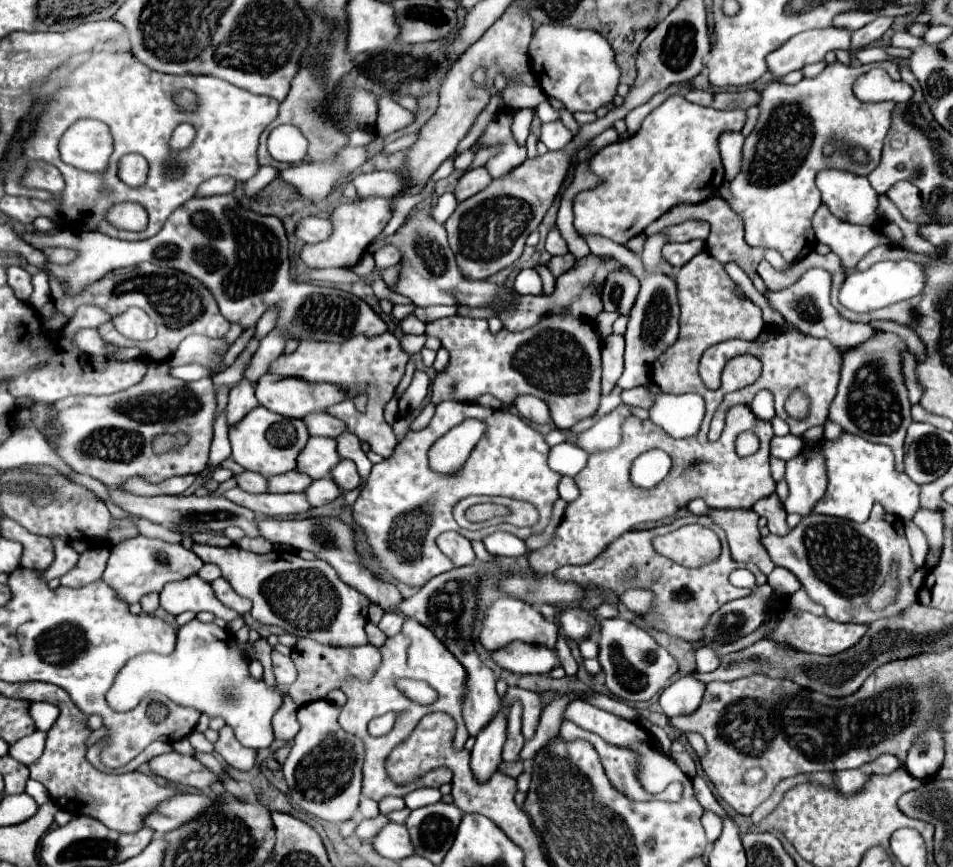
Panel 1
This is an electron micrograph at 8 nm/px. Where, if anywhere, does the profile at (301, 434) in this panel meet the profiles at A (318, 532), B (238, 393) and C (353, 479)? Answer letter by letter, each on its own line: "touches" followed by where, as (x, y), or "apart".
A: apart
B: touches (244, 417)
C: apart

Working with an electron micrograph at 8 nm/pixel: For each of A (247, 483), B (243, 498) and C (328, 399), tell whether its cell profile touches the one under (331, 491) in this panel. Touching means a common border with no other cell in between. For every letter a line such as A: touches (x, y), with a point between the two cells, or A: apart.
A: apart
B: touches (308, 500)
C: apart

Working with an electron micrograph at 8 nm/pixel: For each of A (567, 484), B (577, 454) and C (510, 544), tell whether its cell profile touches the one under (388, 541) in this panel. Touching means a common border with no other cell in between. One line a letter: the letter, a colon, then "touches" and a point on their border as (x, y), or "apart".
A: touches (557, 487)
B: touches (550, 466)
C: touches (505, 531)

